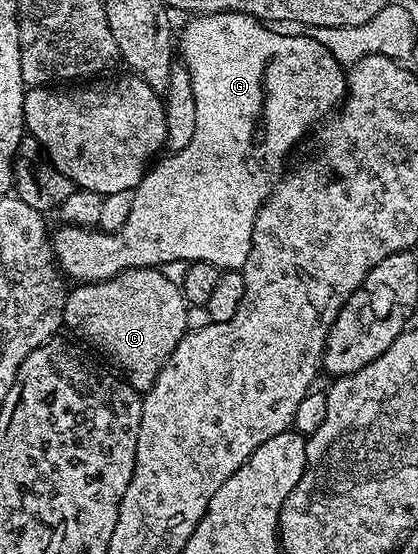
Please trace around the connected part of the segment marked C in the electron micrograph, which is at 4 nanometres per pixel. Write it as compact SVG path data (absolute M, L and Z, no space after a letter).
M159 267L149 269L125 269L116 277L104 281L79 283L68 292L67 302L63 308L63 324L69 330L80 333L84 342L92 341L105 356L106 360L127 380L139 394L148 393L161 371L161 367L173 355L177 343L189 331L187 312L189 306L183 298L183 290L166 277Z

